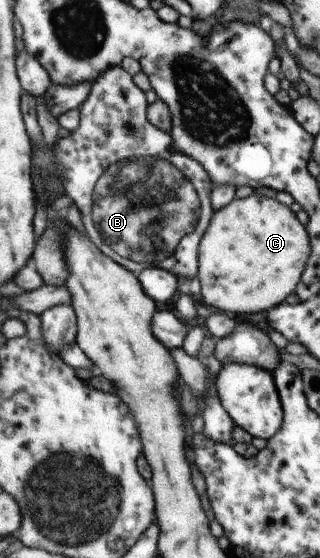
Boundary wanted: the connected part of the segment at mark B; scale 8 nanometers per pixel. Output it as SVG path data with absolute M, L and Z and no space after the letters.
M120 65L108 68L106 72L102 72L96 81L91 84L91 92L85 102L79 107L80 110L80 126L68 134L68 138L59 138L54 145L54 154L56 154L56 170L59 172L59 180L64 186L65 195L78 207L82 215L82 222L86 227L87 236L94 242L94 245L104 254L108 256L123 268L128 269L136 277L139 276L141 269L149 262L155 261L155 265L172 272L177 278L184 280L193 280L197 276L198 271L198 250L199 243L210 224L210 220L214 215L212 210L210 194L213 190L213 183L208 176L208 172L190 156L184 152L174 150L174 142L171 136L155 128L147 120L148 102L145 93L134 84L132 76L125 72Z

